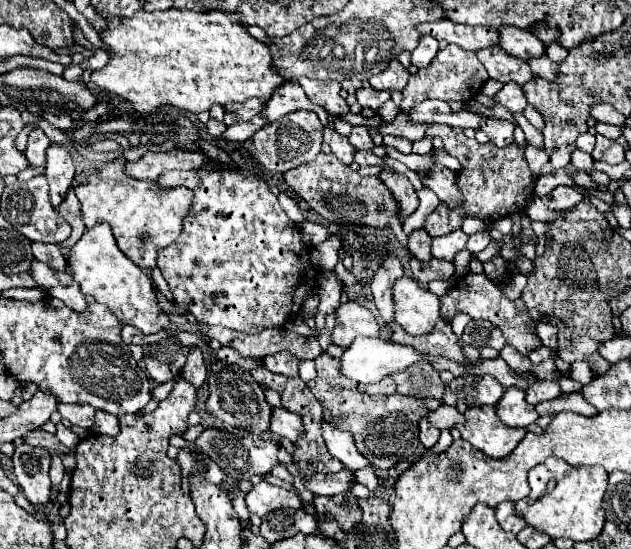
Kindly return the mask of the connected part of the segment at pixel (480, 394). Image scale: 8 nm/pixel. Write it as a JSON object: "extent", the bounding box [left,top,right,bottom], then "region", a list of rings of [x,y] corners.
{"extent":[451,376,505,408],"region":[[[465,376],[465,378],[455,378],[451,384],[451,390],[457,394],[461,402],[465,402],[469,408],[473,406],[495,406],[499,398],[505,394],[505,386],[499,384],[495,376]]]}

